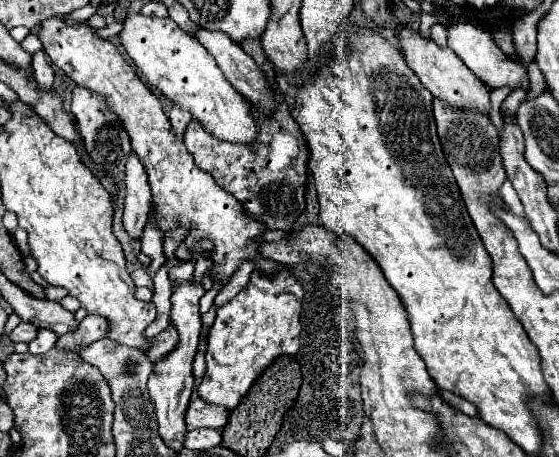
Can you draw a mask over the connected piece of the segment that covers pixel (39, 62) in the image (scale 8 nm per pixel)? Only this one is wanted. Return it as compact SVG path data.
M43 49L32 56L32 68L34 69L34 77L38 88L44 91L49 90L54 81L55 71L53 66L48 63Z

